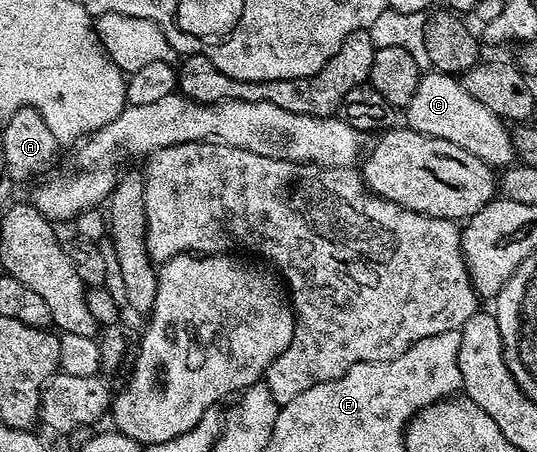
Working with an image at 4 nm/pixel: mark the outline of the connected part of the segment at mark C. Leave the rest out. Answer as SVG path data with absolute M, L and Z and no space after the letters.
M429 70L422 75L411 102L403 110L403 120L406 120L404 123L408 127L414 128L419 134L443 138L447 142L455 142L455 146L463 146L463 150L467 150L467 154L475 154L475 158L483 158L483 162L487 162L489 167L494 170L505 168L512 160L515 160L513 137L510 129L505 129L508 128L506 121L491 110L487 110L487 106L483 106L483 102L475 102L475 98L471 98L471 94L467 94L460 79L448 72Z

